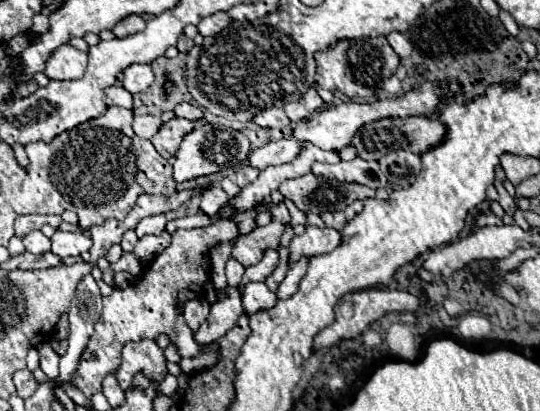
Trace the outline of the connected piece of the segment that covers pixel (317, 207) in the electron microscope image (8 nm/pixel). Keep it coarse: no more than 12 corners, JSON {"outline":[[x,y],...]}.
{"outline":[[314,174],[284,180],[278,190],[302,212],[346,210],[374,198],[362,184]]}

